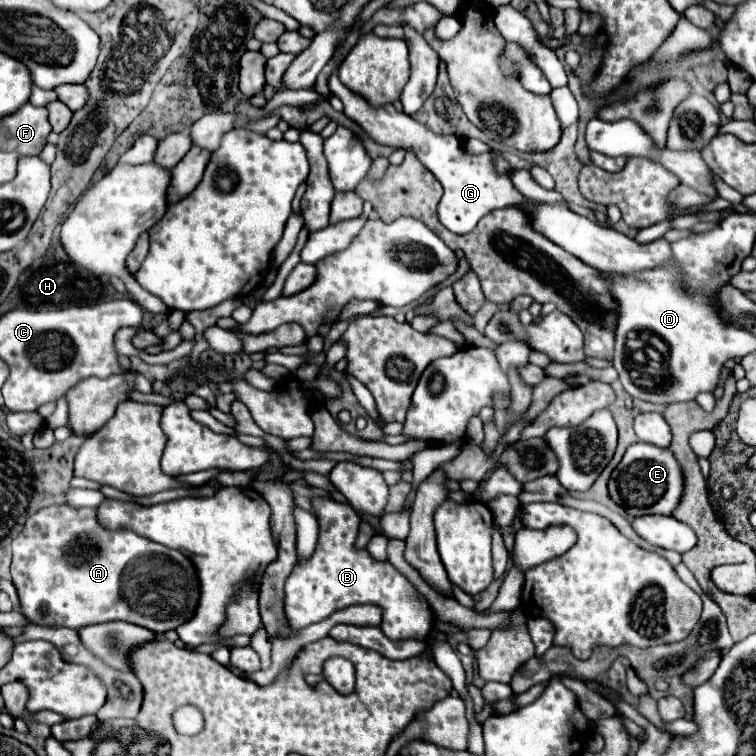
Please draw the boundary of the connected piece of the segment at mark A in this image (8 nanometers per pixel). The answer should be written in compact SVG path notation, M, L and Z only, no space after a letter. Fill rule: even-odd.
M68 504L42 508L26 520L20 536L12 540L12 582L18 592L20 612L30 624L66 626L74 630L124 620L162 634L192 618L200 594L194 566L184 554L150 542L132 530L108 532L96 522L96 508L70 508Z

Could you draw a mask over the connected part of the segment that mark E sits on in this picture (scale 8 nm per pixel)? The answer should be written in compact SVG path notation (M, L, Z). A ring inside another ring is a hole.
M636 442L626 452L620 464L614 468L608 480L610 498L622 506L630 516L644 514L672 514L682 496L682 472L668 448Z

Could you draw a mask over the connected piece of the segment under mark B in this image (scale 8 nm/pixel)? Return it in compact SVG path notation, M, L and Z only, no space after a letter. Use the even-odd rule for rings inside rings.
M314 496L312 510L320 524L316 552L312 554L312 560L304 560L304 564L300 564L300 560L296 562L284 588L284 610L290 626L300 630L352 604L374 604L382 608L380 628L390 640L426 640L436 622L430 602L388 560L380 562L366 548L356 548L360 516L352 506L332 498Z

